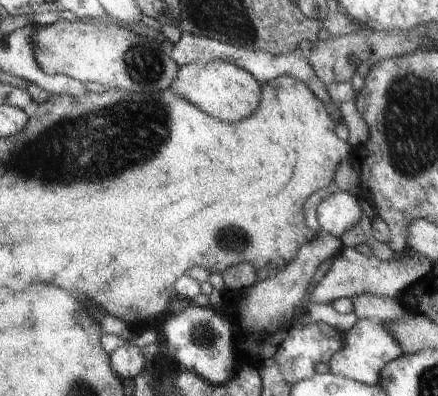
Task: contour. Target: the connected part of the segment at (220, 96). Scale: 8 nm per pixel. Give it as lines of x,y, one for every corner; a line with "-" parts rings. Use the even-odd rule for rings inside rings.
212,60
212,62
192,62
182,66
178,72
178,78
170,90
174,90
178,96
186,98
188,102
196,104
198,108
206,110
208,114
220,118
220,120
242,120
256,112
256,108
262,104
262,88
264,84
250,72
242,70
234,62
228,60

